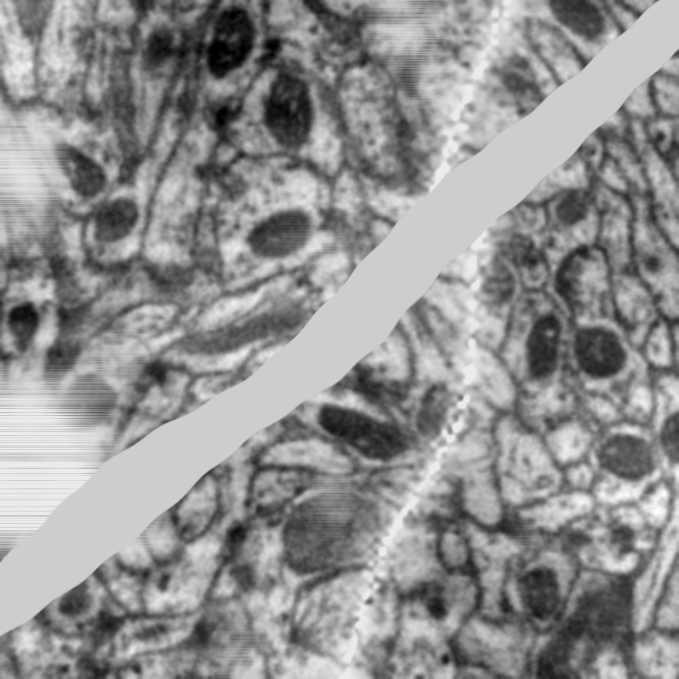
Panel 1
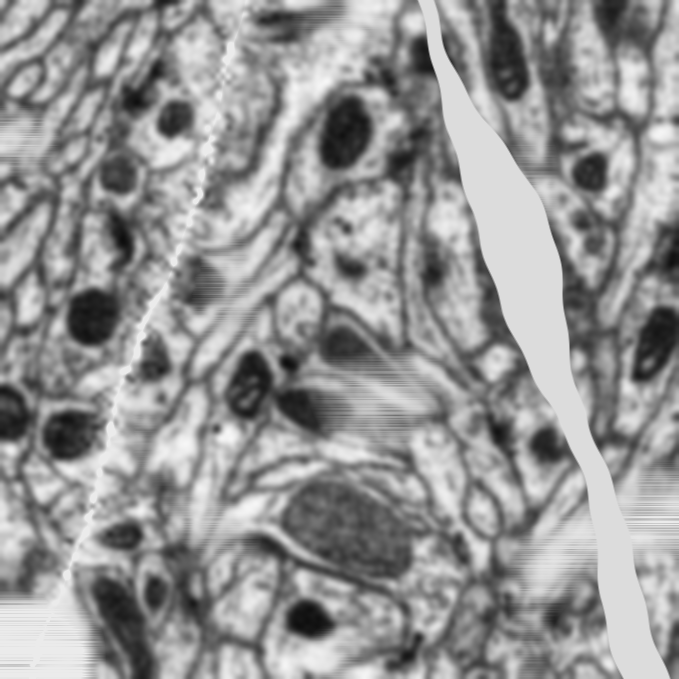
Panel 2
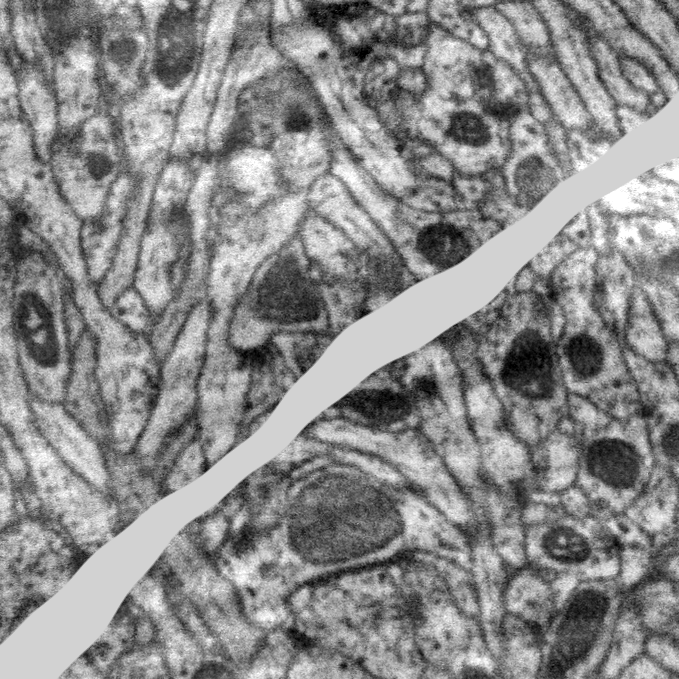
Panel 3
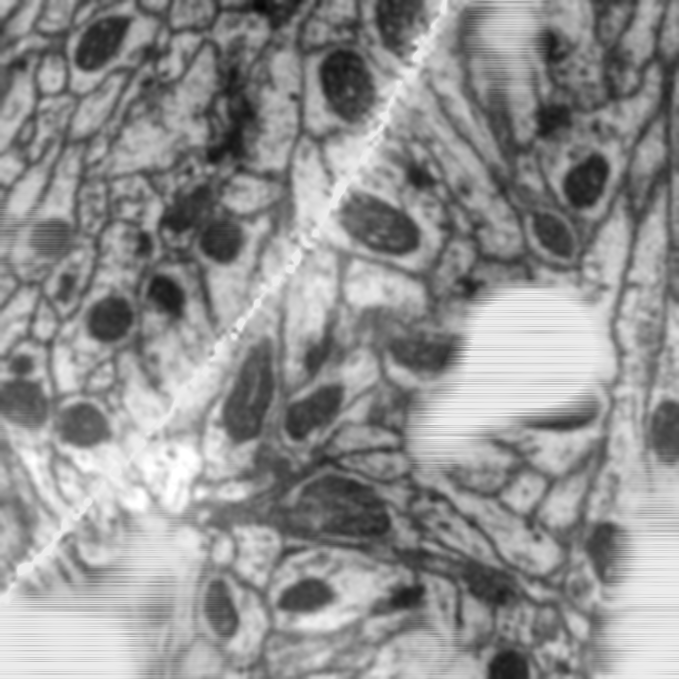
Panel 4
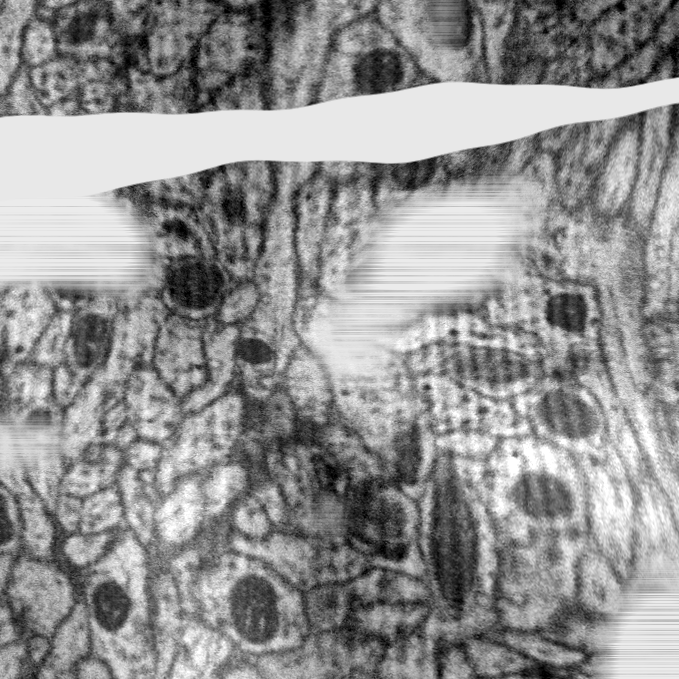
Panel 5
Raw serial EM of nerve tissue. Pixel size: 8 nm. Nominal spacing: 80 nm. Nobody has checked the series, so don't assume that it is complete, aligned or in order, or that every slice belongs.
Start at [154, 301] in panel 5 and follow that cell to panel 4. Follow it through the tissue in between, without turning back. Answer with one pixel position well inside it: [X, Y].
[106, 319]

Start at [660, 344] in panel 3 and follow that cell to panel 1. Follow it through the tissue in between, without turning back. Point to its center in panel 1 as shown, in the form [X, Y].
[659, 350]

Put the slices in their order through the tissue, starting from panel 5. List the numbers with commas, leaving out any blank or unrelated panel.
5, 4, 1, 2, 3

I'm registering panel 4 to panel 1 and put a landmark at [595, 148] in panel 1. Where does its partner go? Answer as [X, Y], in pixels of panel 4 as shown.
[111, 130]

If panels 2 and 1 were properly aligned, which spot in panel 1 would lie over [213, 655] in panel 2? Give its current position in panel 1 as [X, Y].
[455, 631]

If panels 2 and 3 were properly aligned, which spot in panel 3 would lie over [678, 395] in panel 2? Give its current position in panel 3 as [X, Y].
[8, 377]

